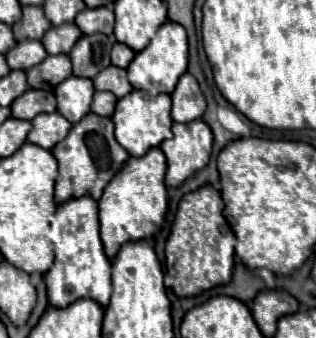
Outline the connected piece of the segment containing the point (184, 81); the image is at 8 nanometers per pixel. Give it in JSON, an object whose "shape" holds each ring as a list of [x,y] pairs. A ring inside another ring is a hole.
{"shape":[[[183,74],[179,78],[179,84],[171,94],[171,98],[173,98],[171,118],[175,122],[187,124],[191,120],[199,120],[205,112],[205,98],[199,90],[197,80],[191,74]]]}

